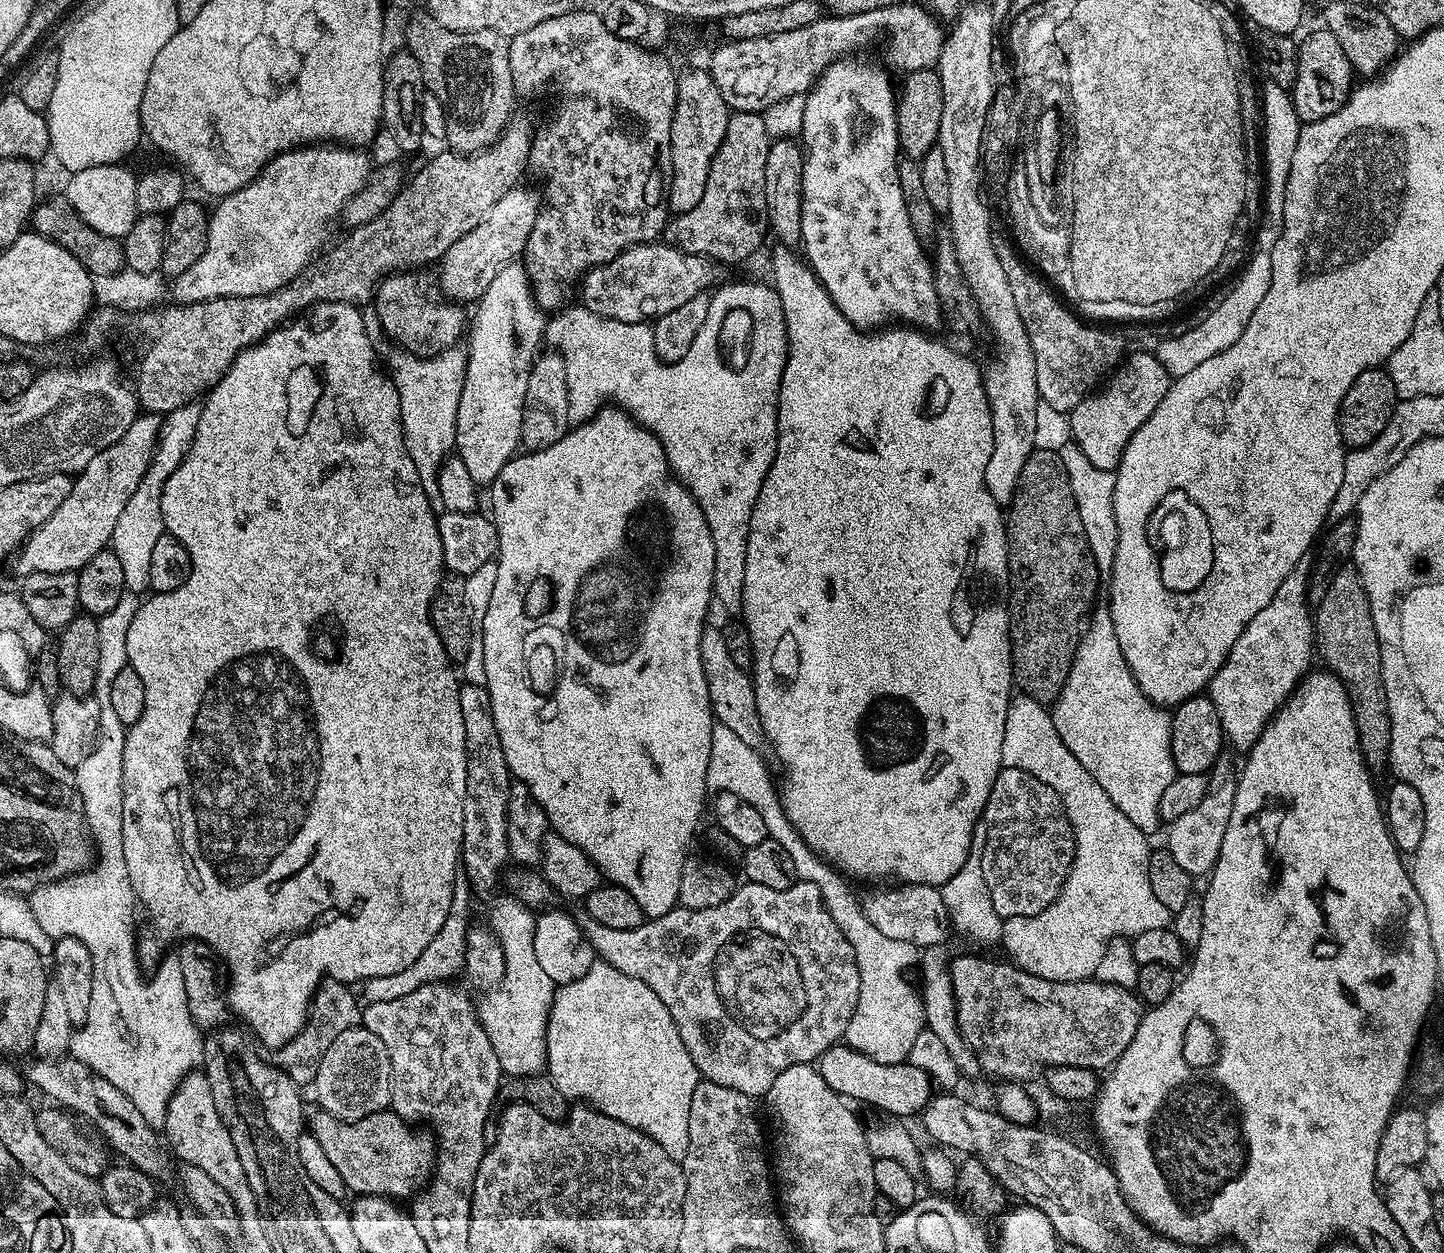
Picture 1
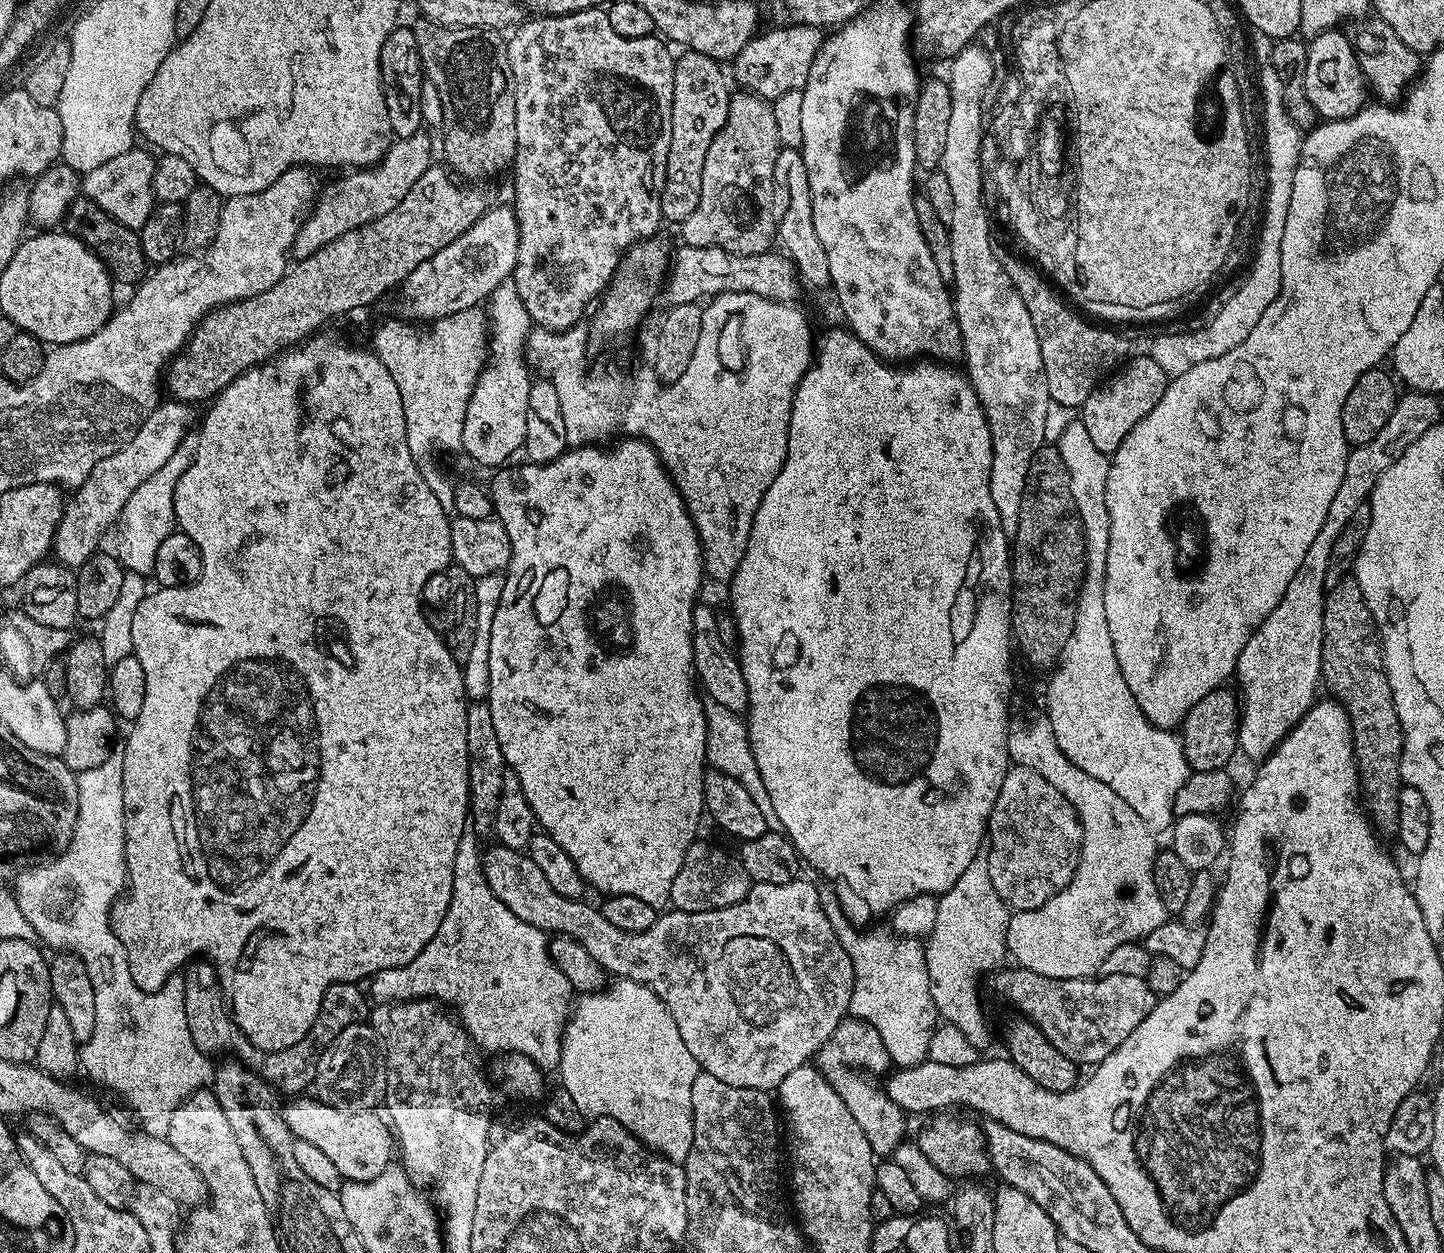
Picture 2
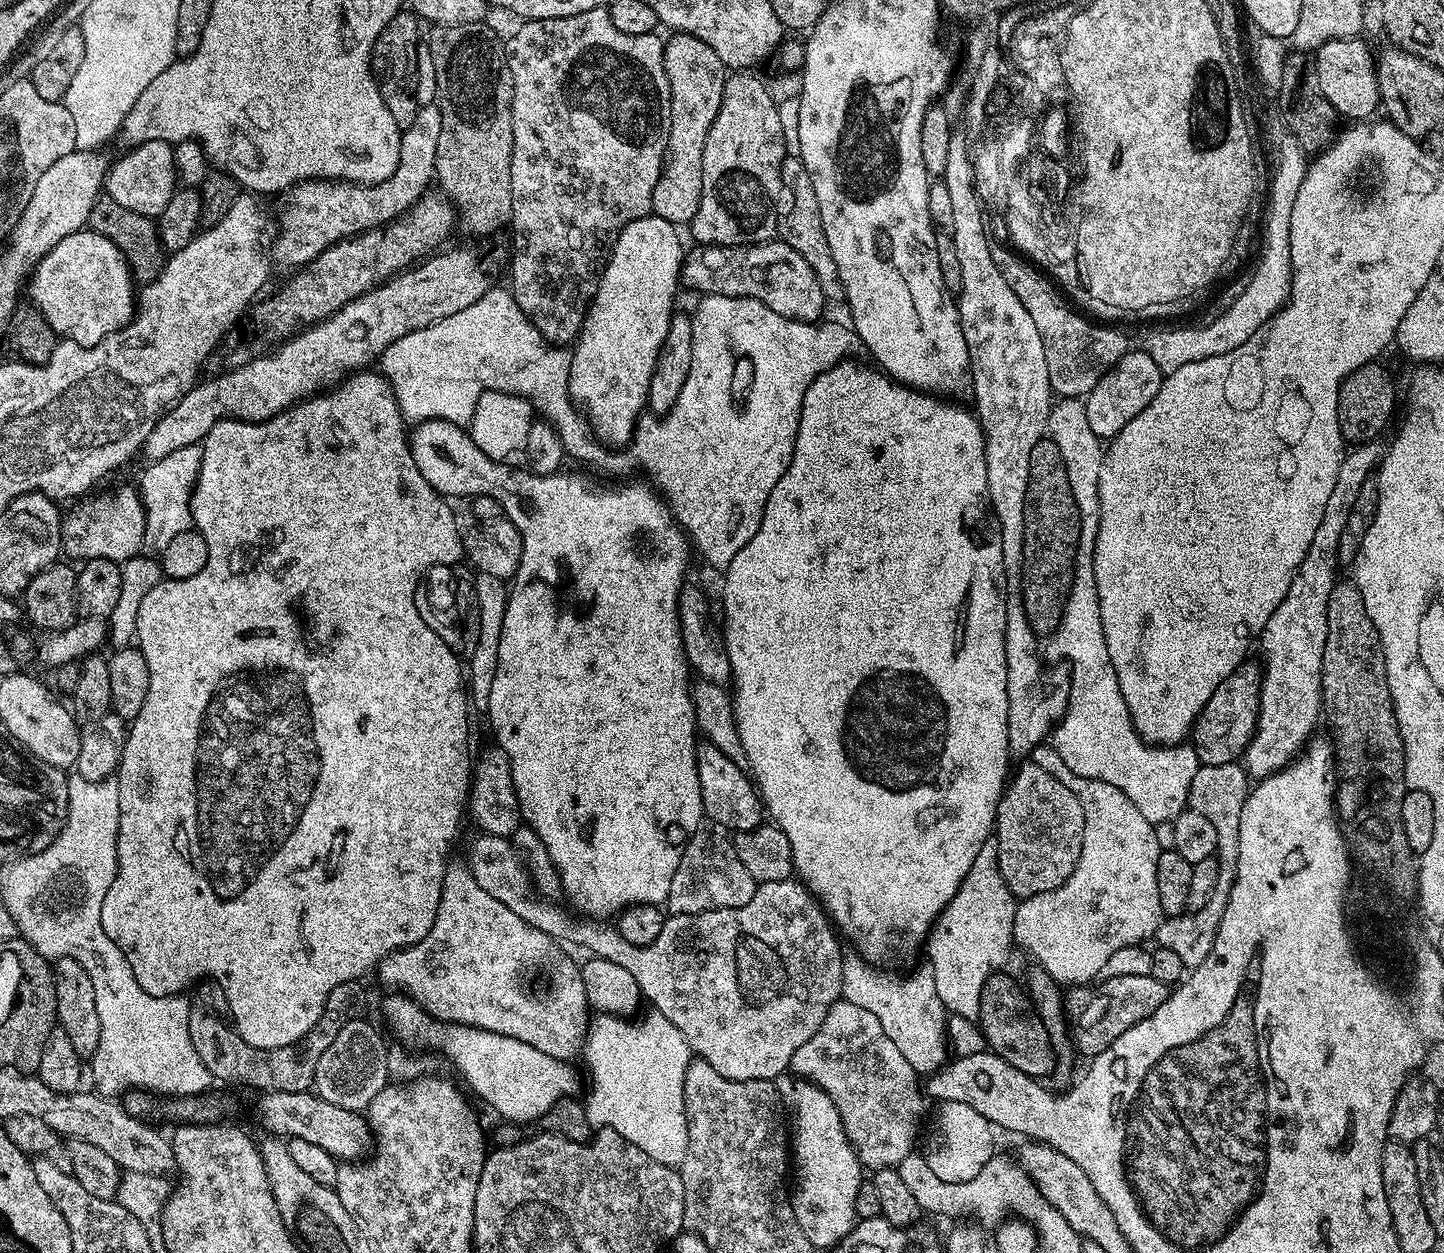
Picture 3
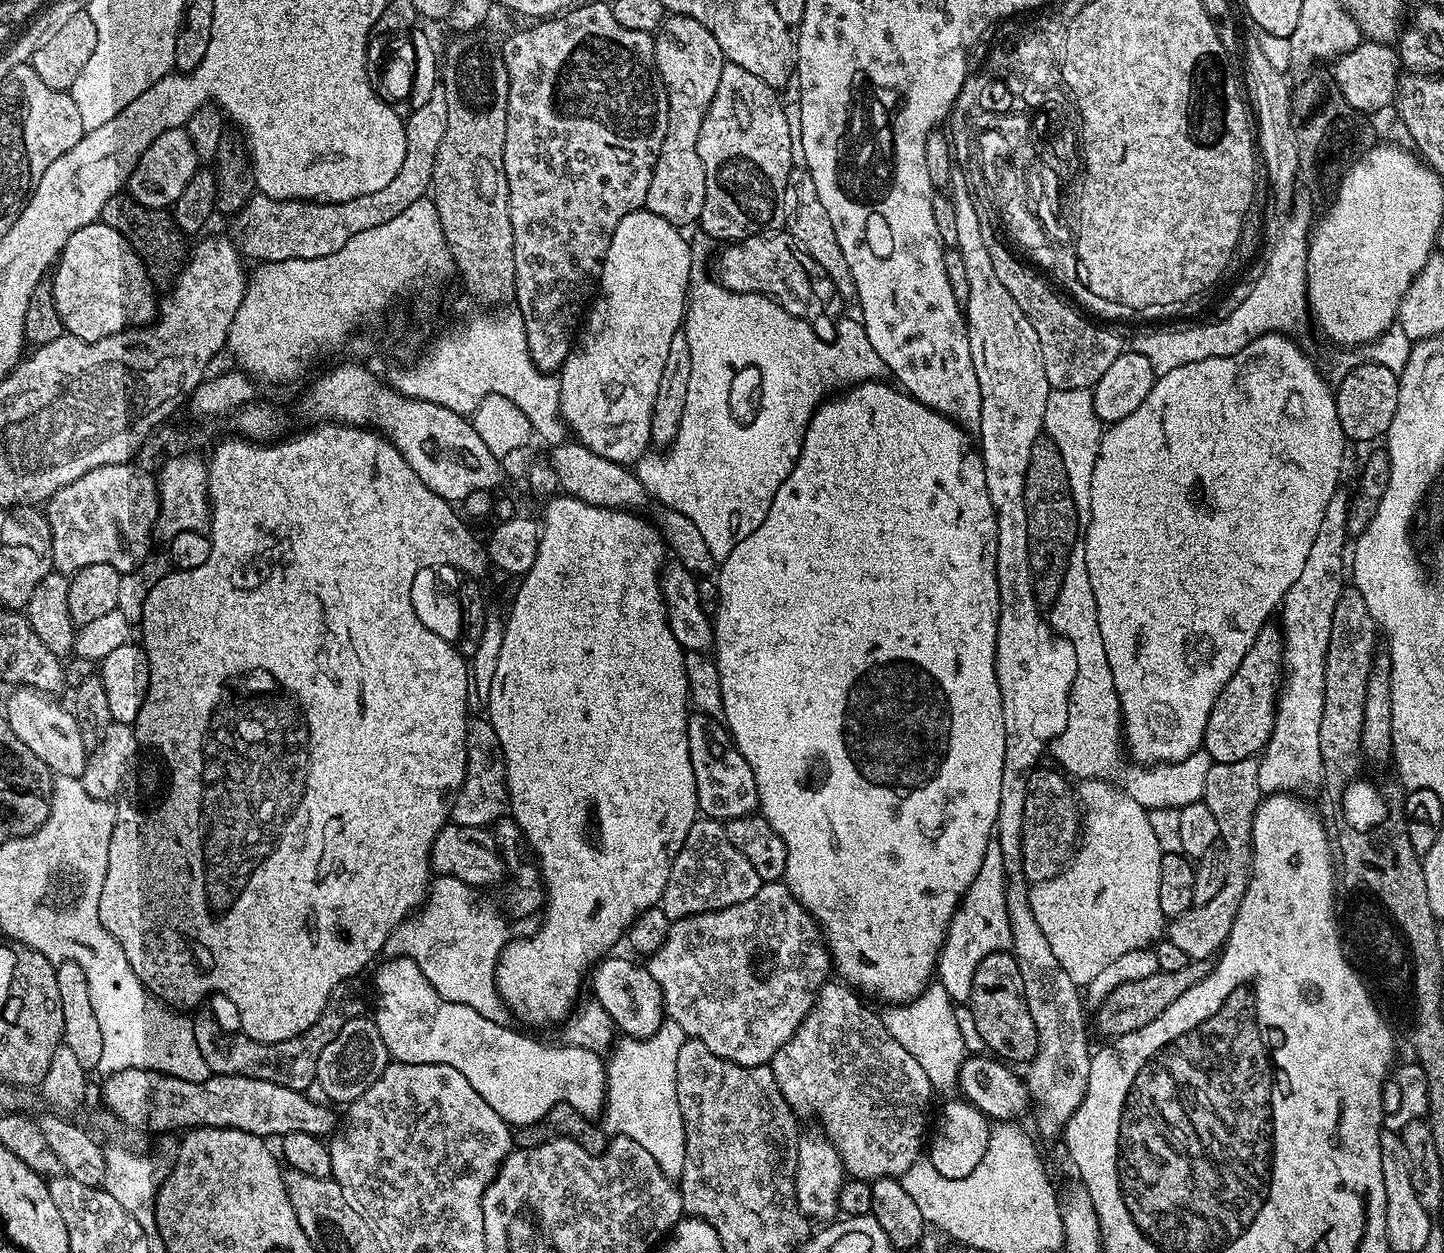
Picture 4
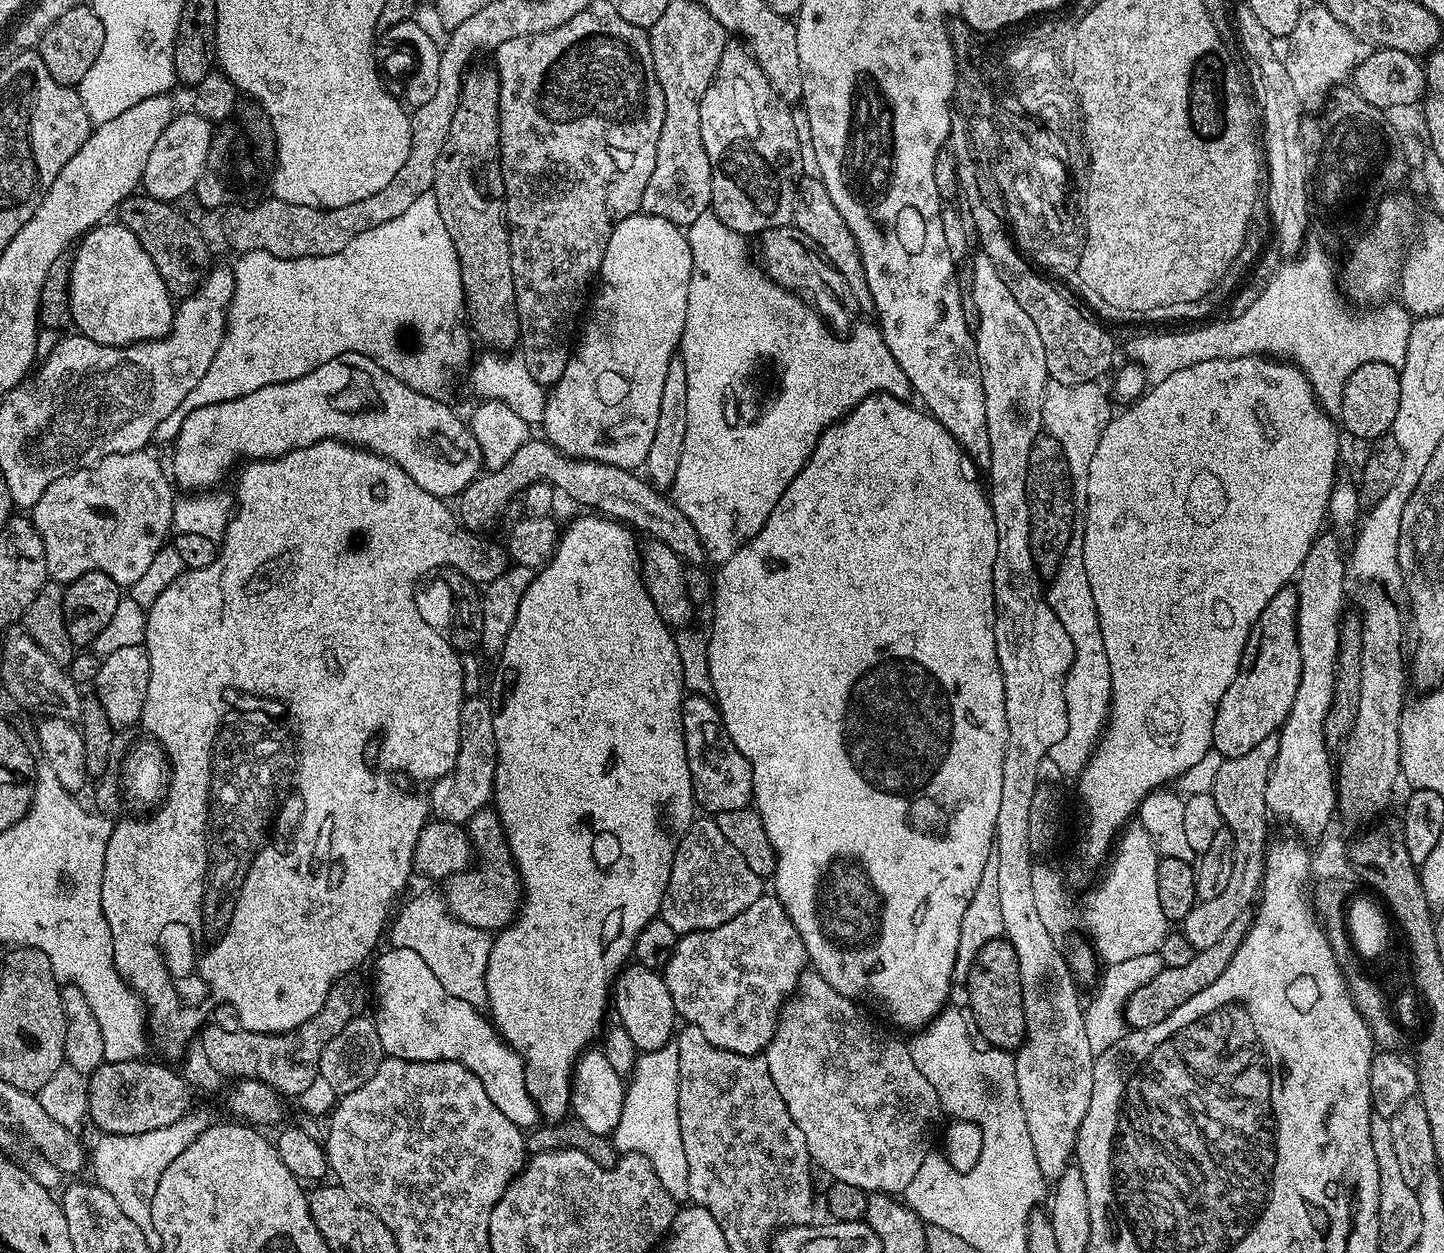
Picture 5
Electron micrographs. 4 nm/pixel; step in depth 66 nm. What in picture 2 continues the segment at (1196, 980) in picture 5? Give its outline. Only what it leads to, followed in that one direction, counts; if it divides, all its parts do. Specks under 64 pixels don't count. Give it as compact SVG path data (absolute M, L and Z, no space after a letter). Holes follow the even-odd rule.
M1011 967L991 977L993 990L1005 996L1025 1020L1039 1026L1045 1038L1077 1066L1101 1064L1111 1052L1118 1050L1130 1038L1134 1026L1154 1010L1158 999L1142 976L1110 974L1055 980L1034 974L1034 970Z

